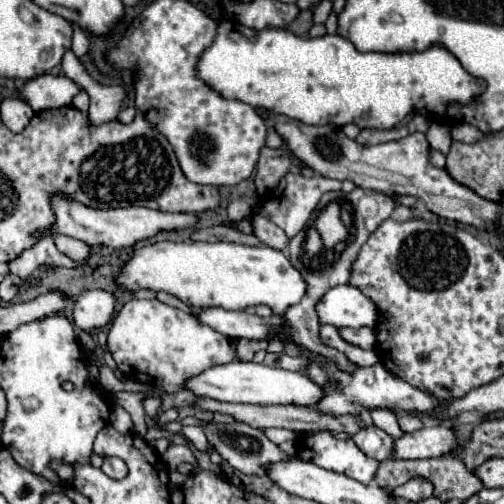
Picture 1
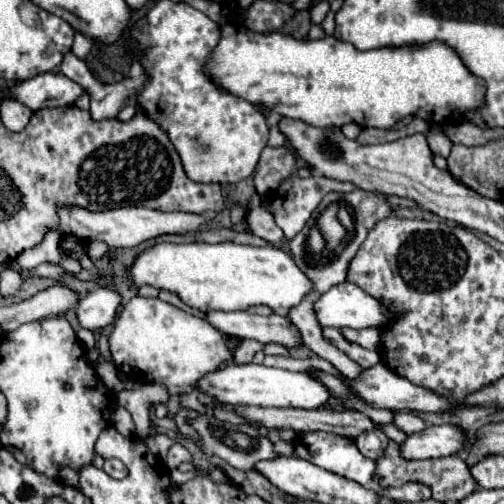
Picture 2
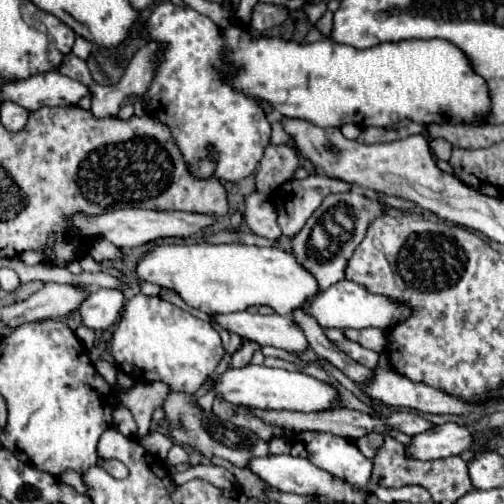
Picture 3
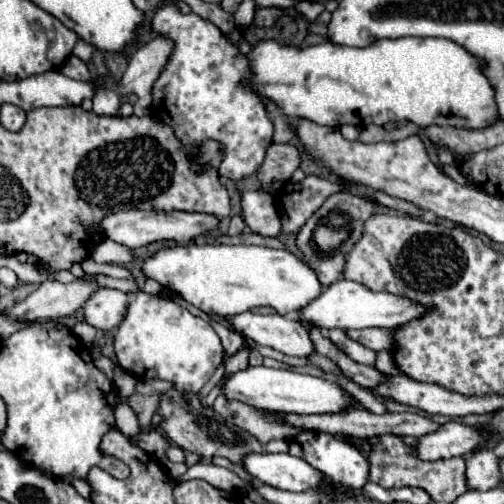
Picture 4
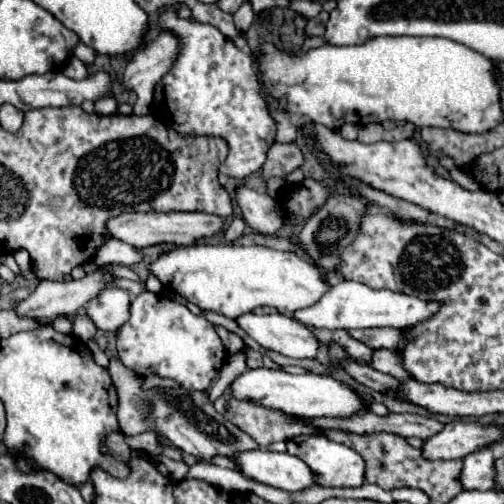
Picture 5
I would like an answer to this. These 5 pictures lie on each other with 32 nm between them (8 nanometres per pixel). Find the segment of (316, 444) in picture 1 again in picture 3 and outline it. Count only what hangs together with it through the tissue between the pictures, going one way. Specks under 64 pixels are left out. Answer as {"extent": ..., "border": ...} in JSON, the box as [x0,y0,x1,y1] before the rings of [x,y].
{"extent":[292,432,372,488],"border":[[[300,432],[292,440],[292,456],[302,456],[314,466],[326,470],[338,480],[344,480],[352,484],[354,488],[366,488],[370,482],[370,472],[372,472],[372,460],[362,456],[362,452],[356,448],[356,444],[348,438],[340,438],[334,434],[326,432]]]}

